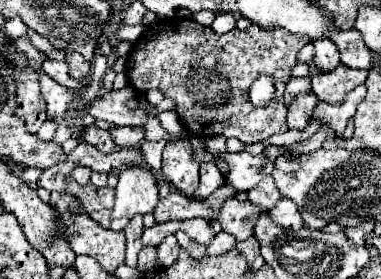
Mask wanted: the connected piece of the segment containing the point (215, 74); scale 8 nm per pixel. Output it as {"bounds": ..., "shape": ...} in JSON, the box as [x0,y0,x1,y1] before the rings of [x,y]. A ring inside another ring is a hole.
{"bounds":[127,17,309,143],"shape":[[[169,17],[159,19],[147,31],[133,43],[133,49],[127,59],[127,81],[133,85],[139,93],[145,93],[149,89],[163,91],[165,97],[175,99],[177,115],[185,131],[201,137],[211,135],[223,135],[223,137],[235,137],[243,143],[261,143],[269,139],[275,133],[287,131],[287,107],[283,105],[283,91],[285,83],[289,79],[291,69],[297,65],[297,53],[303,45],[307,45],[309,39],[303,35],[291,35],[289,31],[283,31],[281,27],[273,27],[267,31],[265,27],[251,25],[247,31],[233,29],[229,33],[215,33],[211,27],[203,27],[193,19],[183,17]],[[259,75],[271,77],[275,85],[275,99],[267,103],[265,107],[253,107],[249,103],[249,87],[253,85],[253,79]]]}

